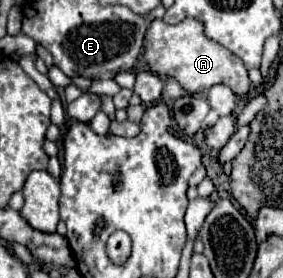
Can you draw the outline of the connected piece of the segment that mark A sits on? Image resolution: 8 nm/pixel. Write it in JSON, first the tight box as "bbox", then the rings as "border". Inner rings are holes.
{"bbox":[144,17,250,97],"border":[[[192,17],[184,19],[178,25],[168,25],[162,19],[154,19],[146,31],[144,59],[150,65],[152,73],[174,77],[190,93],[204,93],[216,83],[228,85],[238,97],[244,97],[250,91],[248,71],[242,61],[234,57],[234,53],[230,53],[226,47],[210,41],[202,33],[202,23],[194,21]]]}

